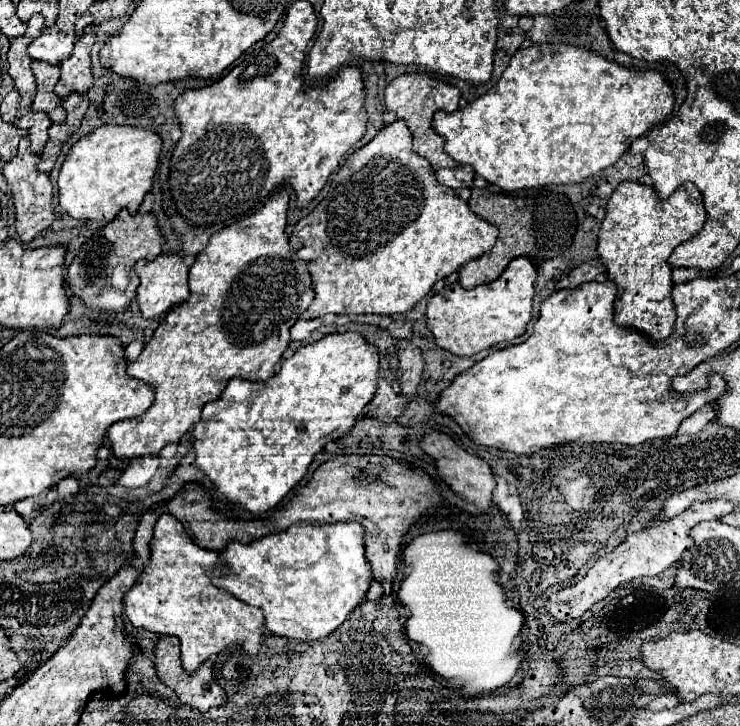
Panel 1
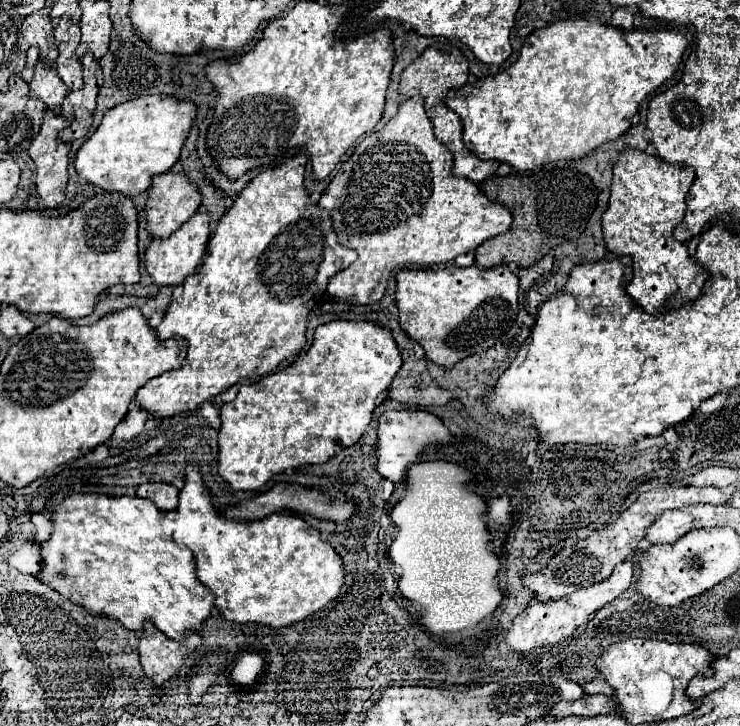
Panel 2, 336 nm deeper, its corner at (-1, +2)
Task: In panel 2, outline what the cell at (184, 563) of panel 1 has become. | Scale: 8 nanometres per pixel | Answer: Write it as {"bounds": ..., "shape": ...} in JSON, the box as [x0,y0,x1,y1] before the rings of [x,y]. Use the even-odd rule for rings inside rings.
{"bounds":[36,493,214,641],"shape":[[[70,493],[66,501],[54,509],[54,531],[50,539],[38,545],[42,565],[36,577],[72,603],[84,607],[90,615],[118,619],[130,631],[140,631],[142,623],[150,619],[166,637],[182,641],[186,631],[196,629],[210,615],[214,595],[196,581],[196,563],[190,549],[172,541],[170,515],[174,515],[174,511],[160,511],[150,499]]]}

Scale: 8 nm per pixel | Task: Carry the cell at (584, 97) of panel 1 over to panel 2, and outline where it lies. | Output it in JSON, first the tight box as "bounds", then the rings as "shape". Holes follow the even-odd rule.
{"bounds":[446,19,688,171],"shape":[[[574,19],[574,21],[556,21],[556,23],[550,23],[546,25],[544,29],[538,29],[534,31],[526,43],[522,45],[520,49],[520,57],[518,61],[508,67],[506,71],[498,73],[498,75],[492,75],[492,77],[482,77],[478,79],[476,83],[472,85],[462,85],[458,87],[456,91],[452,89],[446,97],[446,105],[456,111],[464,123],[464,143],[466,147],[478,155],[480,159],[498,159],[498,161],[504,161],[504,163],[510,163],[516,171],[530,171],[530,169],[536,169],[536,167],[542,167],[546,163],[552,163],[552,161],[560,161],[560,159],[580,159],[580,157],[586,157],[590,151],[594,151],[598,145],[610,141],[610,139],[616,139],[620,137],[628,127],[630,127],[630,119],[632,115],[636,115],[638,111],[638,105],[640,101],[652,93],[656,87],[660,87],[664,81],[672,79],[674,71],[678,69],[680,61],[682,61],[682,53],[686,49],[688,41],[686,37],[676,31],[676,29],[660,29],[660,31],[652,31],[652,29],[630,29],[630,31],[624,31],[624,29],[618,29],[618,27],[612,27],[612,25],[606,25],[606,23],[598,23],[598,21],[586,21],[586,19]]]}

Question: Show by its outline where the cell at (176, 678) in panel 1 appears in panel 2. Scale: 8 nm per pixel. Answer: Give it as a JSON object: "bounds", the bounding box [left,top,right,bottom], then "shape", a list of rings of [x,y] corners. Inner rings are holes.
{"bounds":[138,621,202,685],"shape":[[[146,621],[138,643],[144,673],[156,685],[162,685],[164,681],[176,677],[178,669],[184,663],[186,653],[192,653],[194,647],[200,645],[200,641],[202,641],[200,635],[194,631],[186,633],[184,641],[172,641],[162,631],[158,631],[152,621]]]}

